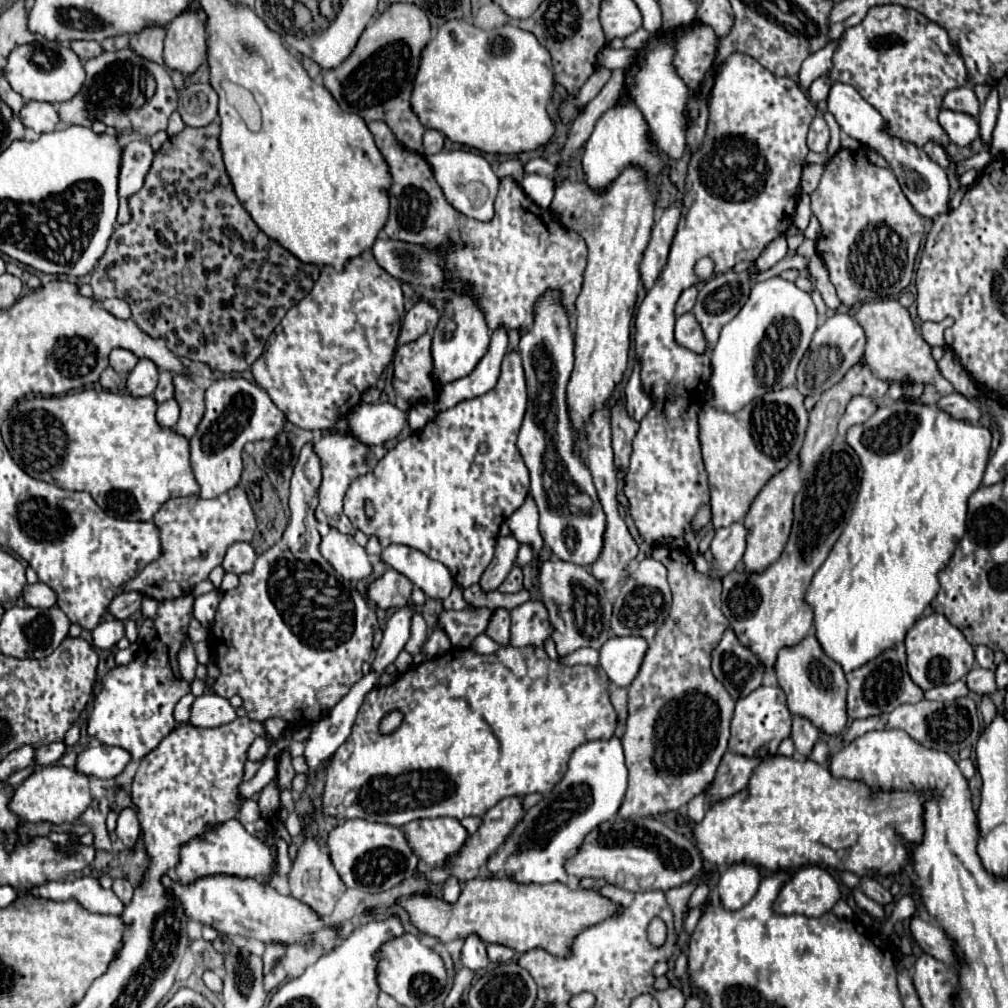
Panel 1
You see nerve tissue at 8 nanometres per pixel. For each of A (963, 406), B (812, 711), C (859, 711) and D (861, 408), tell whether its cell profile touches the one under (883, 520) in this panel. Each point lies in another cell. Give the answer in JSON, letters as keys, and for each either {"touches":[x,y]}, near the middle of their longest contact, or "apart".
{"A":{"touches":[955,418]},"B":{"touches":[826,654]},"C":{"touches":[875,658]},"D":{"touches":[861,422]}}

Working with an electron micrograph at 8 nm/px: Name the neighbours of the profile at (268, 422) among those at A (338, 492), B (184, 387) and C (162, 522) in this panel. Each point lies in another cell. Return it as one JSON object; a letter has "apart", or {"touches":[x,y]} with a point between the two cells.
{"A":"apart","B":{"touches":[202,417]},"C":{"touches":[217,495]}}

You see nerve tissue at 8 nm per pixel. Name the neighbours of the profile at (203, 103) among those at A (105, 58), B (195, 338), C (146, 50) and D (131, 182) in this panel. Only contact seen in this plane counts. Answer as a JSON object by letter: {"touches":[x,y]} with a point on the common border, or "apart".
{"A":{"touches":[177,101]},"B":{"touches":[201,126]},"C":"apart","D":"apart"}

